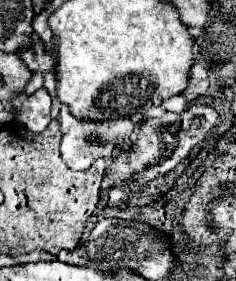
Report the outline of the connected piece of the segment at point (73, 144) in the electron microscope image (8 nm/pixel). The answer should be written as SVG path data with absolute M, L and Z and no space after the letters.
M60 105L60 115L58 123L62 127L62 159L70 169L90 169L90 165L96 159L104 157L114 157L114 153L120 151L118 147L118 137L124 139L126 145L130 145L144 121L134 121L132 117L118 117L118 119L108 119L108 121L90 121L90 119L78 119L70 113L68 105Z

